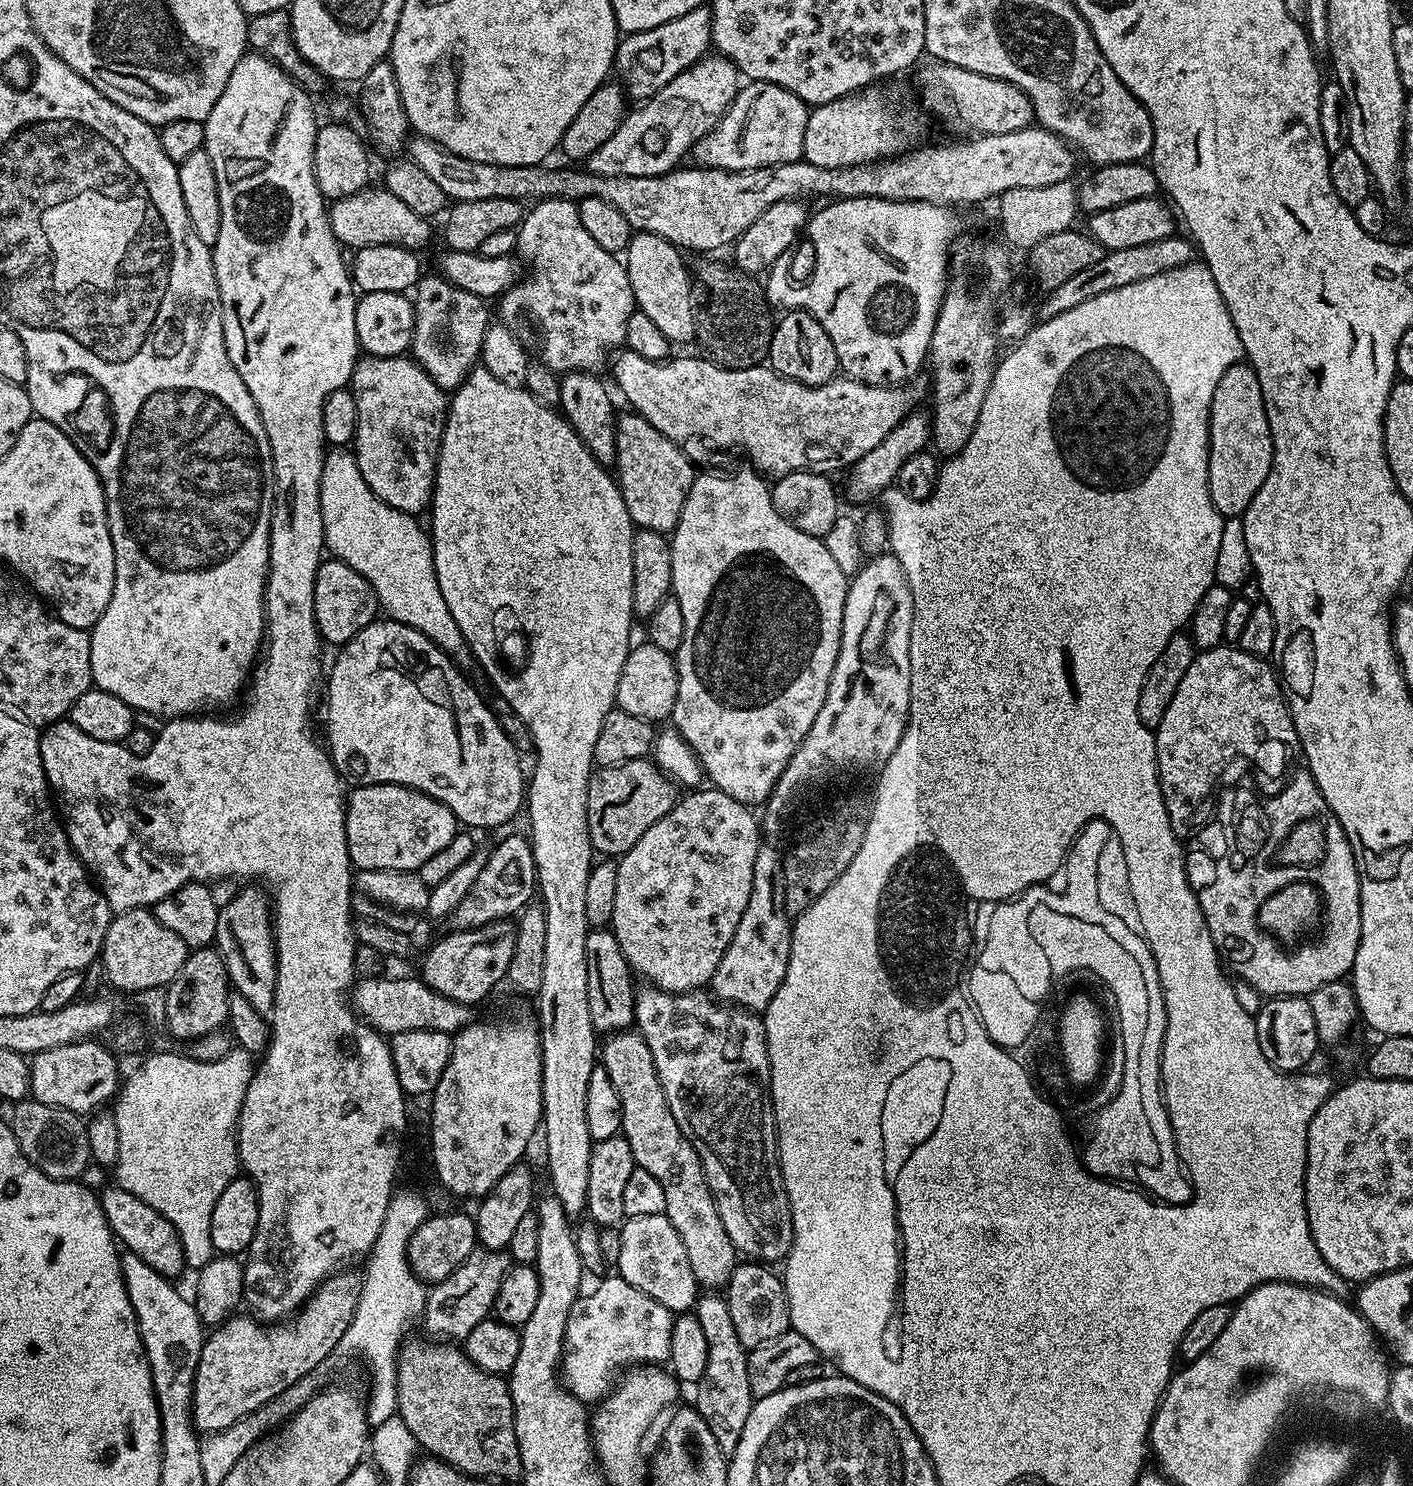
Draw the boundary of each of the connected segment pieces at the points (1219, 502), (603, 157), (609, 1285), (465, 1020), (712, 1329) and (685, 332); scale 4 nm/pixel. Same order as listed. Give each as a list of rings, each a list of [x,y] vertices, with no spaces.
[[[1247,362],[1231,364],[1226,374],[1218,378],[1218,386],[1214,389],[1208,419],[1208,485],[1210,486],[1210,498],[1217,510],[1225,518],[1243,517],[1254,494],[1258,494],[1262,482],[1266,482],[1266,474],[1270,474],[1271,465],[1272,435],[1266,418],[1262,386],[1258,386],[1258,374]]]
[[[719,54],[704,56],[695,65],[671,78],[666,86],[662,86],[657,93],[636,106],[633,112],[631,109],[618,126],[618,130],[614,130],[614,135],[603,146],[598,146],[594,154],[588,156],[587,171],[599,176],[664,176],[673,171],[683,161],[680,159],[687,152],[689,155],[697,142],[712,131],[714,125],[728,113],[738,91],[736,80],[738,81],[738,73],[731,60]]]
[[[620,1275],[610,1276],[601,1279],[589,1296],[581,1295],[574,1302],[566,1322],[562,1357],[564,1387],[588,1406],[612,1391],[621,1370],[642,1364],[660,1366],[670,1354],[674,1313],[662,1306],[662,1302],[650,1298],[650,1294],[642,1294],[642,1290],[630,1286]]]
[[[388,974],[364,978],[355,985],[350,1000],[361,1020],[376,1029],[385,1037],[402,1034],[406,1030],[434,1030],[455,1034],[466,1025],[473,1023],[473,1009],[466,1004],[459,1004],[442,994],[438,994],[423,979],[411,980],[400,976],[391,980]]]
[[[701,1295],[697,1299],[694,1314],[698,1322],[702,1322],[702,1331],[706,1333],[708,1347],[706,1374],[695,1389],[697,1392],[694,1407],[698,1414],[702,1414],[706,1426],[710,1426],[710,1434],[714,1434],[725,1456],[730,1458],[742,1438],[742,1426],[746,1426],[746,1418],[750,1418],[754,1403],[747,1374],[748,1352],[742,1342],[738,1342],[738,1330],[734,1330],[734,1321],[730,1319],[730,1306],[723,1295]]]
[[[637,231],[628,243],[627,256],[626,267],[637,309],[652,319],[673,345],[691,341],[696,334],[696,305],[692,303],[693,281],[684,269],[681,249],[666,242],[666,238],[658,238],[658,234]]]

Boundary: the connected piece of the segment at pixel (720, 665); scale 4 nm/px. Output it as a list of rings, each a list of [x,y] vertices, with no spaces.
[[[747,471],[736,472],[733,476],[697,475],[696,481],[692,483],[686,494],[686,502],[682,506],[682,514],[678,518],[676,528],[670,534],[671,595],[678,598],[678,606],[682,606],[682,618],[686,618],[686,634],[682,634],[682,646],[674,654],[678,674],[678,694],[670,720],[680,737],[692,747],[697,758],[700,759],[700,767],[703,768],[705,777],[715,787],[738,802],[757,806],[756,804],[763,805],[772,795],[782,770],[786,770],[790,758],[806,738],[810,726],[814,726],[814,718],[818,718],[818,710],[822,710],[826,702],[826,690],[830,686],[830,678],[840,649],[842,618],[850,580],[834,562],[833,555],[829,553],[821,537],[811,536],[798,530],[798,526],[786,522],[786,518],[778,514],[772,501],[769,481],[755,471]]]

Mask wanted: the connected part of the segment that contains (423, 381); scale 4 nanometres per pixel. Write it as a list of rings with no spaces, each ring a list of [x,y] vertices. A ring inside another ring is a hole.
[[[361,355],[352,371],[350,387],[356,394],[358,422],[354,451],[358,470],[366,478],[366,486],[374,490],[382,502],[403,512],[420,514],[432,502],[432,487],[436,485],[436,455],[444,437],[444,423],[448,420],[449,397],[428,377],[422,365],[407,355],[380,357]]]

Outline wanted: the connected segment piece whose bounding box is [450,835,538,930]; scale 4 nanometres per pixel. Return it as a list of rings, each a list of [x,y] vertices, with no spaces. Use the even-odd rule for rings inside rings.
[[[527,835],[508,836],[496,849],[491,849],[486,866],[482,866],[482,874],[474,878],[474,886],[470,886],[466,898],[462,898],[462,902],[453,910],[451,927],[456,930],[477,928],[495,920],[515,917],[533,903],[537,892],[536,863],[531,839]]]

